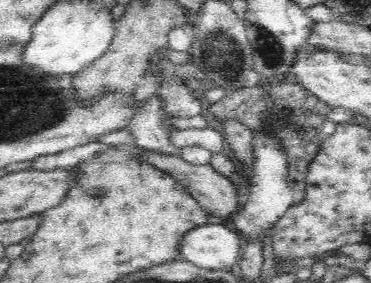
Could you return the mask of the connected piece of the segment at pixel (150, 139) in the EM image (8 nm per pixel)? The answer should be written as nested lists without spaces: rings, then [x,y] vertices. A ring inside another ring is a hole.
[[[153,95],[146,101],[144,110],[134,117],[129,129],[136,137],[135,143],[153,152],[159,152],[171,157],[182,154],[183,147],[171,141],[172,129],[163,123],[162,106],[159,98]]]

